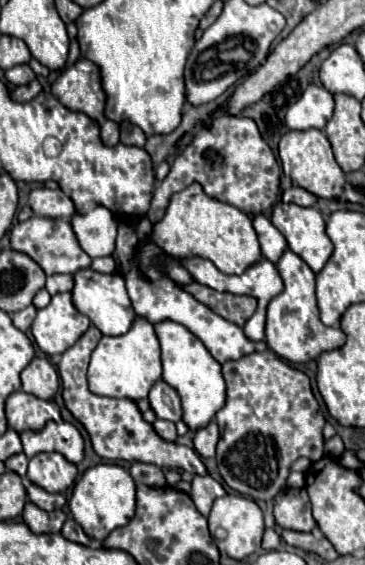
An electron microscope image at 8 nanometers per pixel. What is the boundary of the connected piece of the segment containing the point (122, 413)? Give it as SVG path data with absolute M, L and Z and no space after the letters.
M91 326L69 350L63 352L61 362L59 362L59 376L63 382L63 400L69 412L85 426L85 430L91 436L93 450L107 460L137 460L137 462L149 462L159 468L181 468L189 474L199 474L207 476L207 468L197 456L193 448L179 446L175 442L167 444L165 440L159 440L155 436L155 430L151 424L147 424L133 400L115 400L115 398L105 398L105 396L95 396L87 388L87 364L89 356L95 350L95 346L101 340L101 332Z

